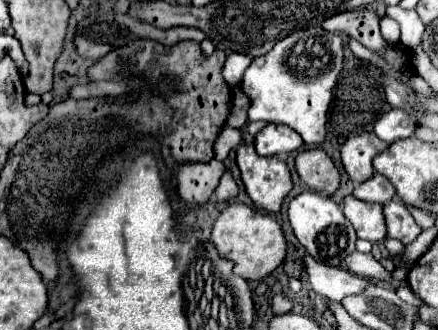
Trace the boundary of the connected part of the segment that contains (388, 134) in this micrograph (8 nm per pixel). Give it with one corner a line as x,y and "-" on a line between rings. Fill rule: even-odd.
390,109
388,113
384,113
376,123
374,123
374,133
386,141
388,145
398,141
398,139
406,139
412,137
416,131
416,123
408,117
406,111
400,109

